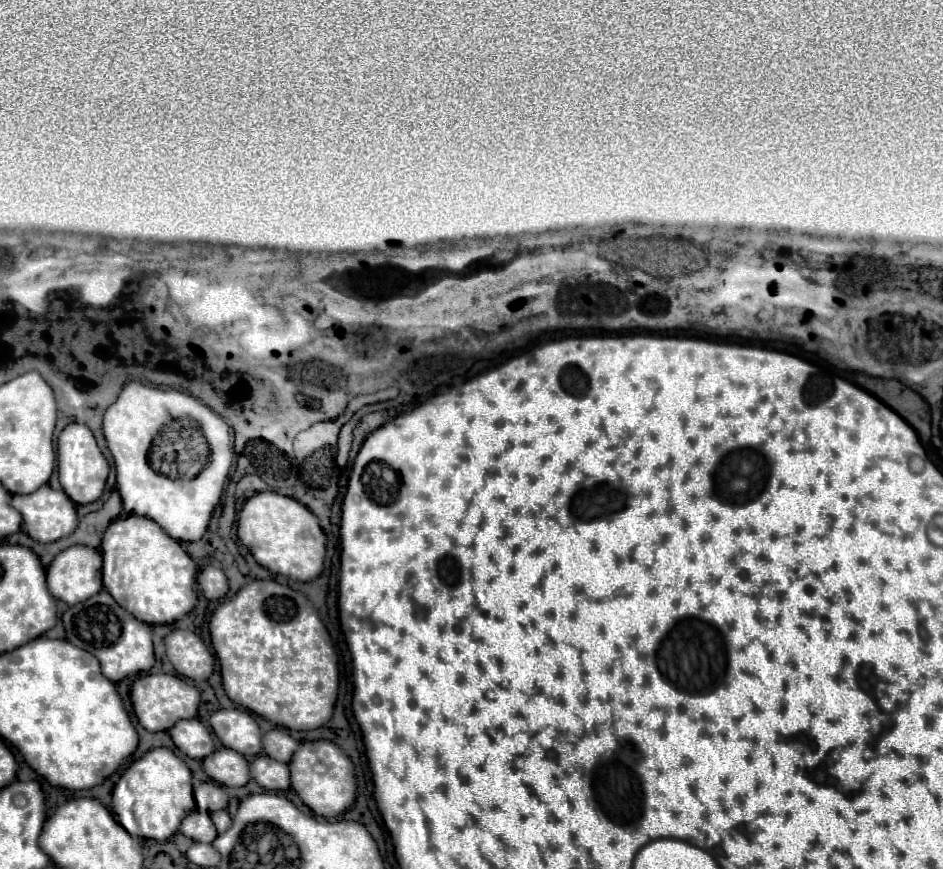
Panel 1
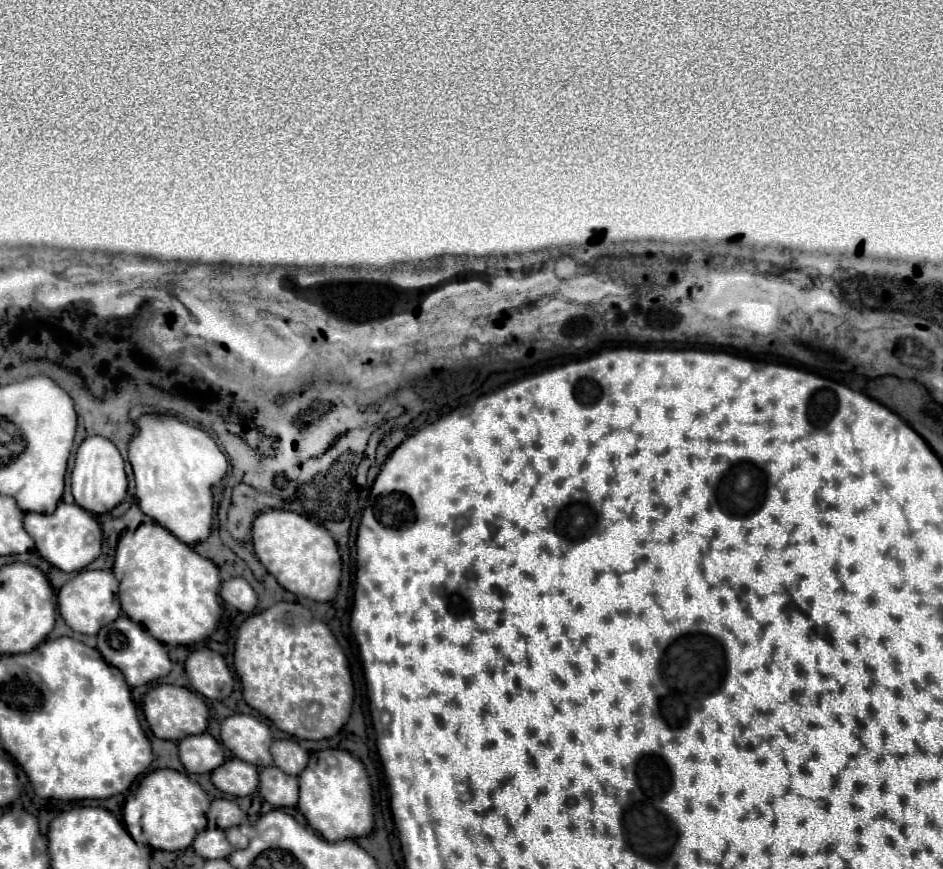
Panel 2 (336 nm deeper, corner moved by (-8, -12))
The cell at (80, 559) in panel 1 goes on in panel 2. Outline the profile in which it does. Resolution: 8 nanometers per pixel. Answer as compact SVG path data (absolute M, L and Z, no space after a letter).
M82 570L60 588L58 610L72 630L96 636L104 624L110 624L120 616L118 580L110 570Z

